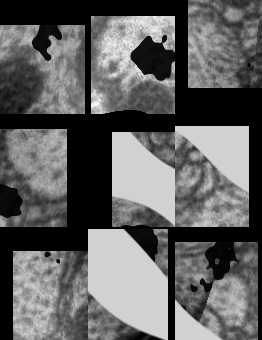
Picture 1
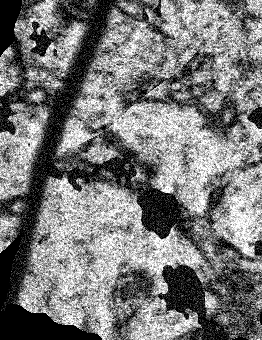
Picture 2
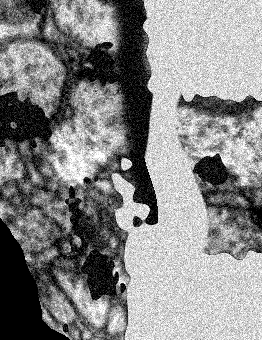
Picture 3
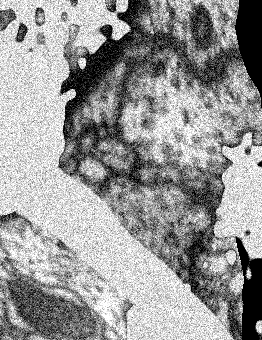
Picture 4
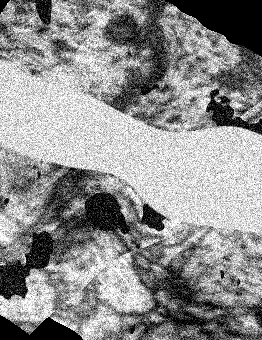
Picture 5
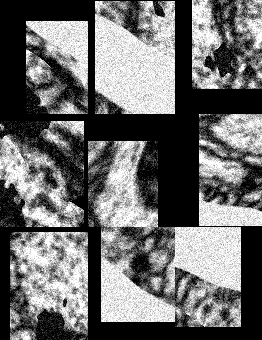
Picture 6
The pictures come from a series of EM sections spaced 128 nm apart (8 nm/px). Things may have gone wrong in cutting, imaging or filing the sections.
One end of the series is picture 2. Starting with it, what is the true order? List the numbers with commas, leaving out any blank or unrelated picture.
2, 3, 4, 5, 6, 1

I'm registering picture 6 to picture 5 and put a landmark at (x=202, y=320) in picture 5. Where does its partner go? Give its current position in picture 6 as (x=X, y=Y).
(x=40, y=87)

